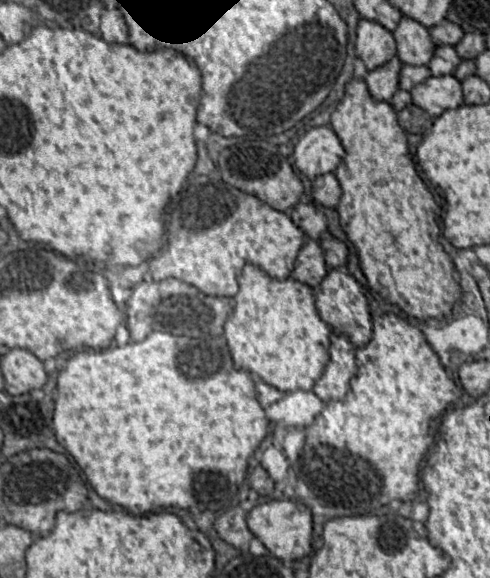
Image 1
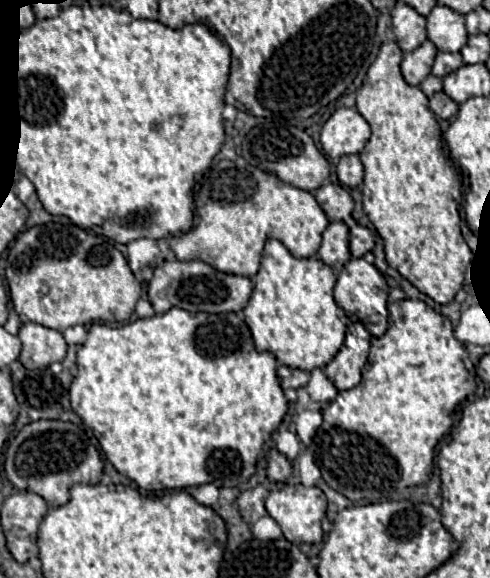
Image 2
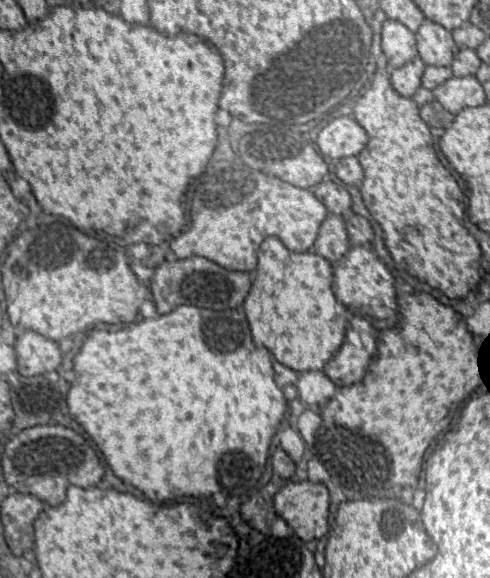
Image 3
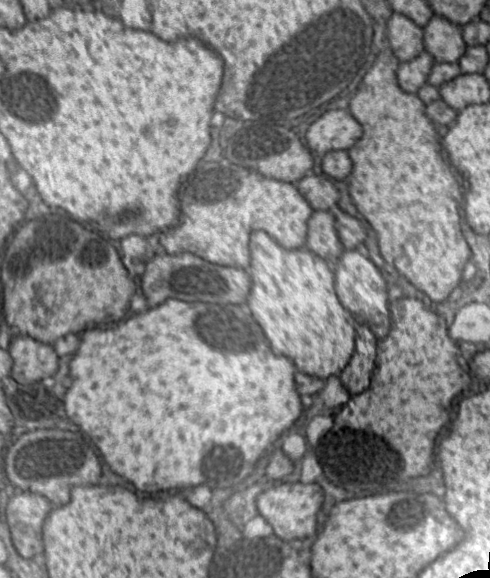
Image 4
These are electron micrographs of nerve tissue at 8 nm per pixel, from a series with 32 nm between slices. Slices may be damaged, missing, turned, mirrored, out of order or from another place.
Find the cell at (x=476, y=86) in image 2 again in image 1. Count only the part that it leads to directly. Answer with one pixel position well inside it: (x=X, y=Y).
(x=438, y=94)

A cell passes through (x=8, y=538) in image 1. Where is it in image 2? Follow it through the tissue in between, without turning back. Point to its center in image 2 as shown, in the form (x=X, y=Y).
(x=22, y=512)

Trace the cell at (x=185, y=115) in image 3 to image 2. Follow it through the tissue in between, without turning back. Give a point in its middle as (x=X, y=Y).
(x=115, y=118)

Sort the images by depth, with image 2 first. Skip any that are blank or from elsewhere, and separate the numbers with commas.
2, 4, 3, 1

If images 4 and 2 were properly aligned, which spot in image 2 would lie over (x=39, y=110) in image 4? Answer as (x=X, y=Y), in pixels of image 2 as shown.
(x=45, y=113)

